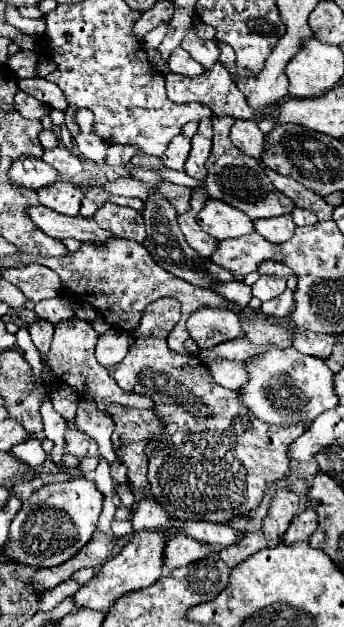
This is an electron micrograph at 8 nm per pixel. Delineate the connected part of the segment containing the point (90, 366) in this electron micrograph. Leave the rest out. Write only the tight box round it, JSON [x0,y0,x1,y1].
[49,318,153,412]

